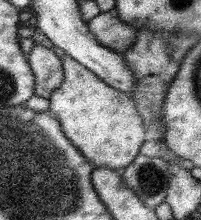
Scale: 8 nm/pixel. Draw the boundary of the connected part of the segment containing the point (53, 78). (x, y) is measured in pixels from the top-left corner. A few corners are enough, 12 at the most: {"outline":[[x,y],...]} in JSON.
{"outline":[[35,43],[27,59],[34,93],[49,98],[64,79],[60,57]]}

